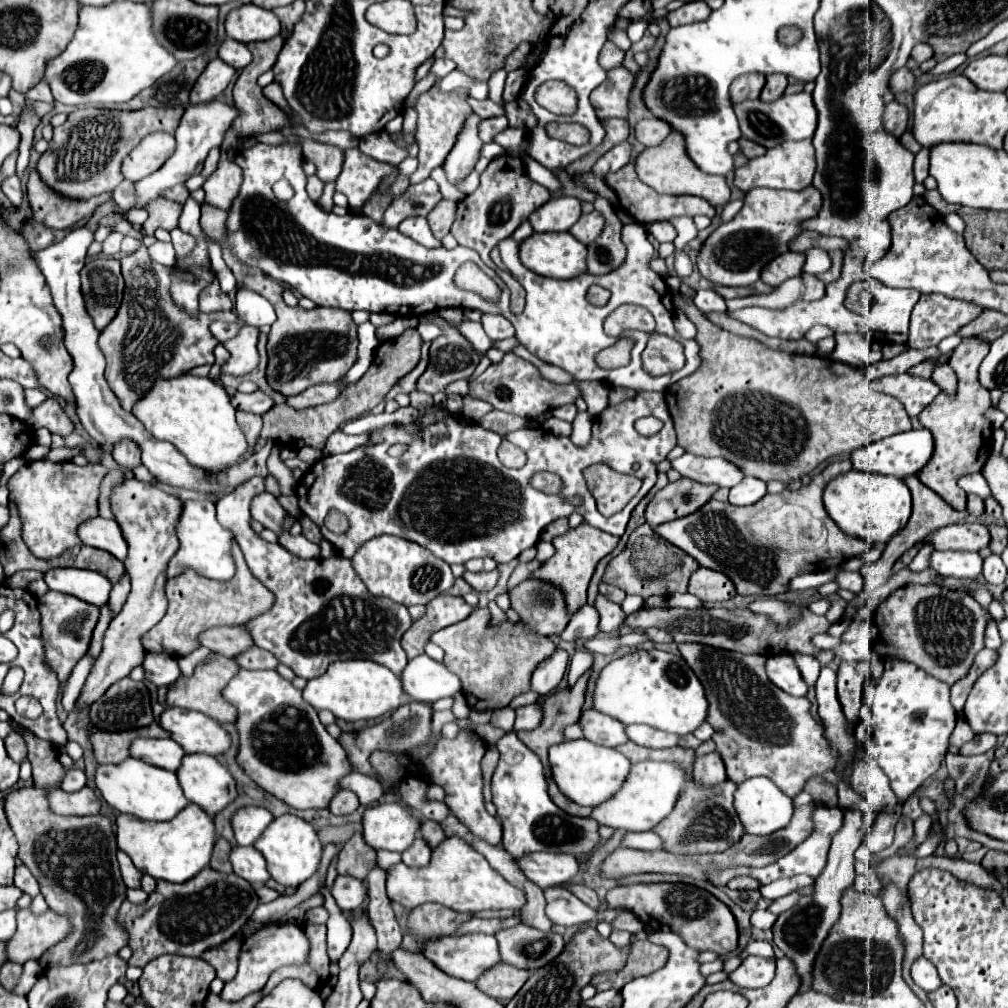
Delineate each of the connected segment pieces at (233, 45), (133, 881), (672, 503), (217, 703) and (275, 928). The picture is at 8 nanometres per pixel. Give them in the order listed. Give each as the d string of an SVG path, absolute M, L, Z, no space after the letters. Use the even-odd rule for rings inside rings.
M226 38L218 46L218 58L224 60L228 66L236 68L236 70L242 70L244 66L248 66L252 62L250 50L242 42L236 42L236 40L230 40L230 38Z
M118 852L118 862L120 862L120 874L122 874L124 884L128 888L138 888L142 872L136 870L136 866L130 862L130 858L126 854L122 854L122 852Z
M680 478L678 482L672 482L656 492L656 496L646 506L646 522L654 528L658 524L688 516L702 508L716 490L718 486L696 486L696 482Z
M208 654L204 658L206 662L200 662L192 676L180 676L170 688L168 688L168 694L166 694L166 704L168 706L178 706L182 710L196 710L196 712L202 712L210 718L214 718L216 722L234 722L236 718L236 712L234 712L234 706L230 706L224 698L222 698L222 688L230 682L230 678L240 670L238 664L232 660L232 658L226 658L226 656L218 656L218 654Z
M266 924L262 930L258 930L254 936L244 940L244 950L240 954L240 966L234 980L226 982L220 998L228 1002L242 1000L244 996L262 990L262 986L268 982L270 974L286 964L302 964L308 954L308 940L304 938L302 926L294 924Z

